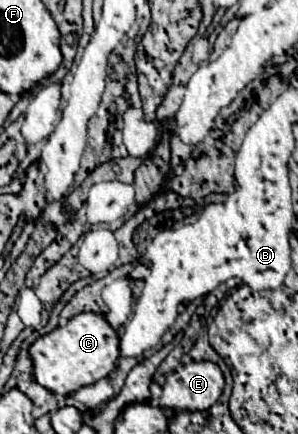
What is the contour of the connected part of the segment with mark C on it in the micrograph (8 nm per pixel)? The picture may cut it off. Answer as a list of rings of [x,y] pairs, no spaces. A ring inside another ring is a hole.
[[[80,313],[72,317],[64,327],[58,327],[34,341],[30,355],[34,363],[36,383],[50,389],[52,393],[68,395],[84,385],[92,385],[102,377],[108,377],[120,357],[120,339],[118,333],[108,325],[104,315]]]

